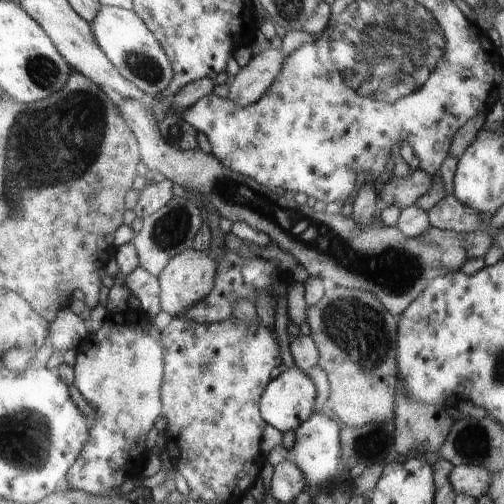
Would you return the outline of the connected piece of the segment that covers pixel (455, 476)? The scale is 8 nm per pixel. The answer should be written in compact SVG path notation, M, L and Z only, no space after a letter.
M460 465L454 467L449 479L456 495L462 493L479 499L489 494L491 474L485 466Z

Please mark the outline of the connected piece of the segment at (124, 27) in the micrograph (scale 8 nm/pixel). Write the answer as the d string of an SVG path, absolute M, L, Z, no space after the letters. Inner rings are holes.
M103 6L100 16L92 24L102 50L105 50L126 78L154 96L162 94L172 84L174 78L172 60L170 60L167 50L164 50L161 39L157 37L157 34L154 34L153 30L150 30L138 11Z

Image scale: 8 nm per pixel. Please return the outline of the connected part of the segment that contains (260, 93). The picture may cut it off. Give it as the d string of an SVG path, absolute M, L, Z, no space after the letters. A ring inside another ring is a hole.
M269 47L268 50L253 55L229 84L228 98L242 106L250 106L260 101L272 88L278 73L284 68L284 62L285 58L280 49Z

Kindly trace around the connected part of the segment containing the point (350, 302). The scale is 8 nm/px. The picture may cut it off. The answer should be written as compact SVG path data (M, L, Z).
M328 285L323 297L315 305L308 307L306 321L310 325L311 330L309 338L314 340L319 351L318 364L322 366L322 369L326 372L328 381L330 381L330 409L334 412L334 416L338 418L338 422L344 422L346 426L352 426L352 428L362 428L362 426L376 422L389 422L392 420L396 413L394 409L394 394L396 394L396 380L398 380L398 376L396 376L396 364L394 364L394 358L396 358L394 356L396 354L396 320L394 320L394 316L392 316L390 310L370 291Z

